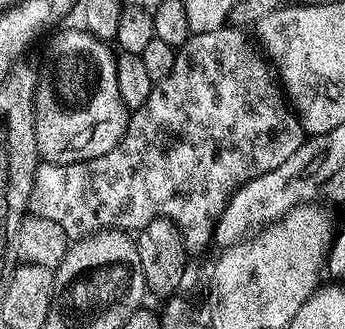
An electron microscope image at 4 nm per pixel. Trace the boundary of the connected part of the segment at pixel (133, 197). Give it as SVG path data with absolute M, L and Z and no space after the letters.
M224 26L217 30L205 30L192 34L177 49L173 70L169 70L169 74L165 74L165 78L152 83L149 98L145 98L145 106L136 108L130 113L125 134L119 139L117 146L113 146L113 150L109 150L109 154L101 154L97 158L82 160L77 164L44 164L40 162L33 178L33 190L29 194L27 212L32 216L50 218L52 222L57 222L57 226L61 226L61 230L65 230L68 241L71 242L84 240L87 236L94 235L95 232L108 230L135 234L139 229L149 226L149 222L163 216L167 220L172 220L179 231L183 233L183 241L188 253L195 254L195 252L201 251L207 243L210 245L215 234L215 223L219 221L225 206L231 201L231 195L248 180L257 178L269 170L277 170L277 166L281 166L281 162L286 162L302 146L305 139L299 117L290 107L285 106L284 93L281 91L268 61L261 55L260 49L256 47L253 40L253 45L251 45L250 38L243 32L246 31L239 26Z

